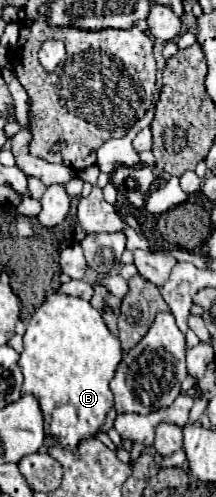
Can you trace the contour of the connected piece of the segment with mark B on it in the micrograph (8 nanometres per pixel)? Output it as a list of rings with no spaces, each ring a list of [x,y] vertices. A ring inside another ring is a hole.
[[[54,292],[34,312],[30,322],[26,324],[24,350],[18,360],[24,374],[22,392],[34,394],[38,398],[44,414],[46,430],[58,444],[74,448],[82,438],[88,438],[100,430],[108,410],[114,406],[114,396],[108,384],[114,378],[120,360],[122,360],[122,348],[118,338],[110,334],[100,312],[92,308],[90,302],[62,292]]]

